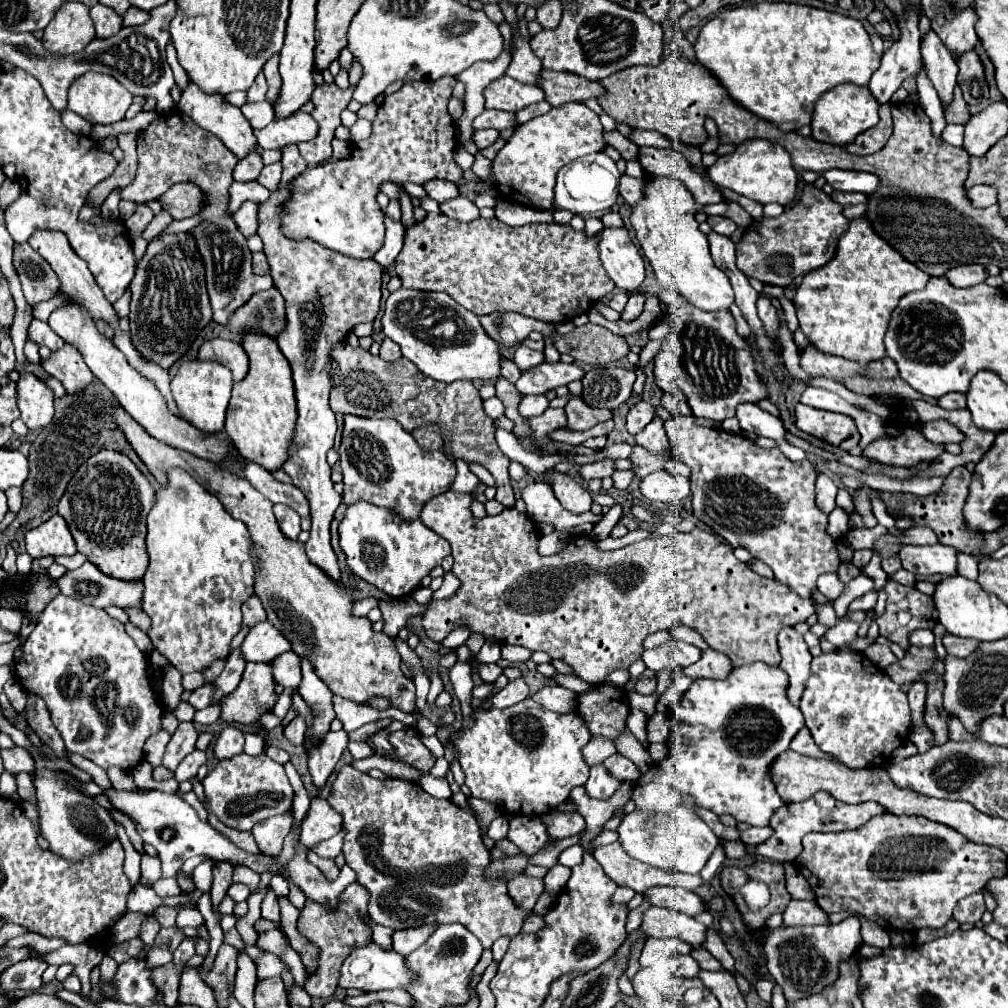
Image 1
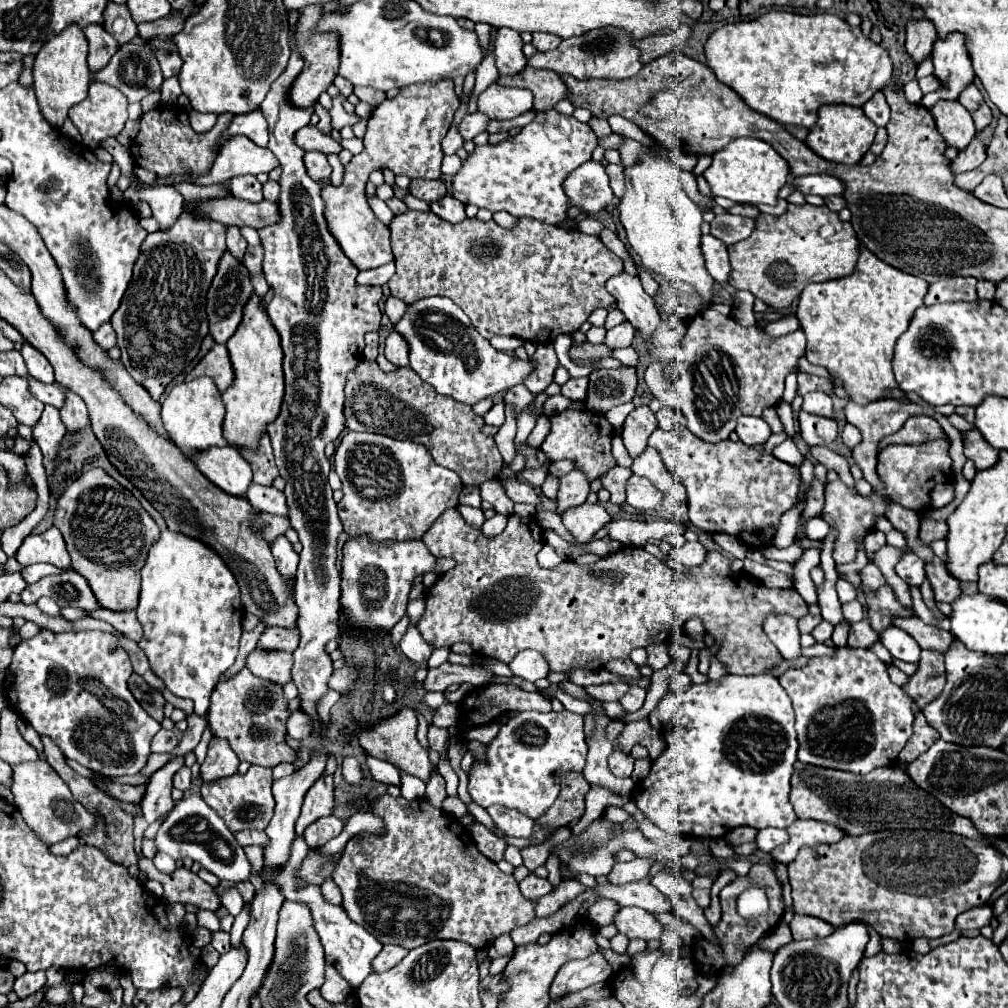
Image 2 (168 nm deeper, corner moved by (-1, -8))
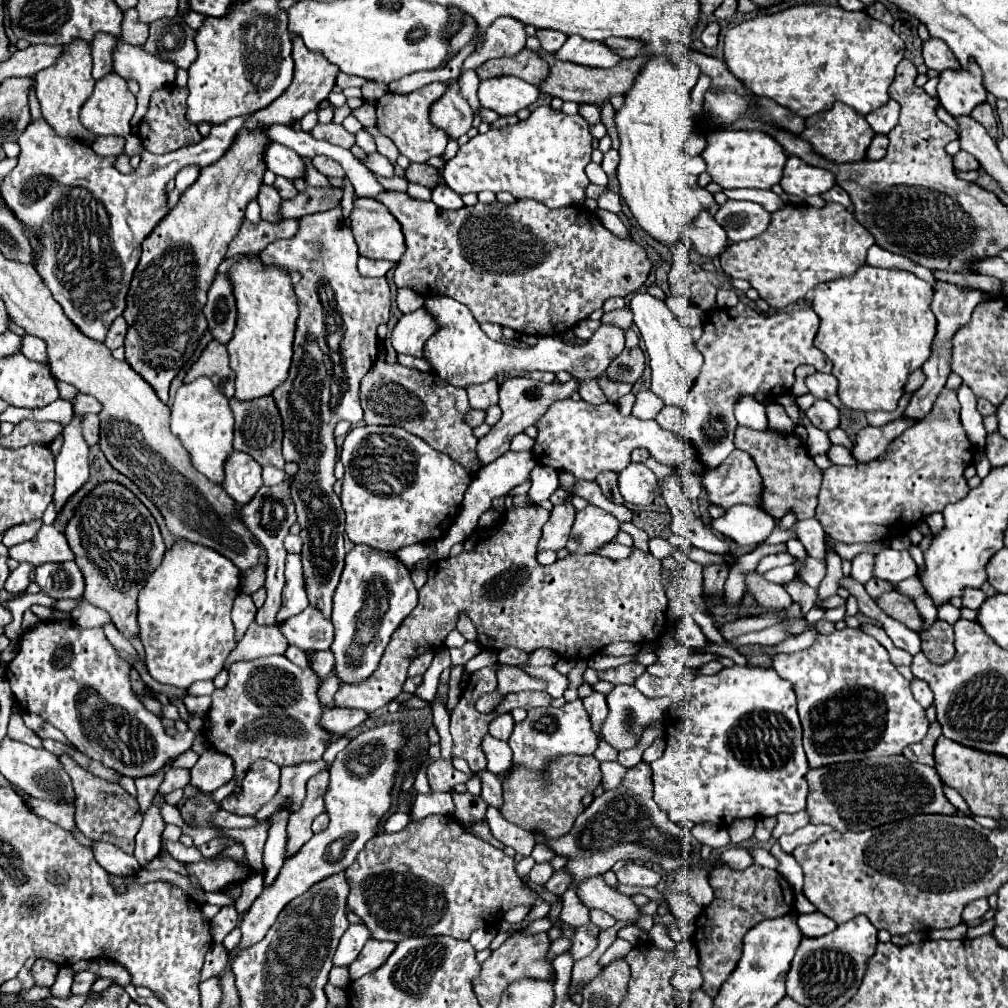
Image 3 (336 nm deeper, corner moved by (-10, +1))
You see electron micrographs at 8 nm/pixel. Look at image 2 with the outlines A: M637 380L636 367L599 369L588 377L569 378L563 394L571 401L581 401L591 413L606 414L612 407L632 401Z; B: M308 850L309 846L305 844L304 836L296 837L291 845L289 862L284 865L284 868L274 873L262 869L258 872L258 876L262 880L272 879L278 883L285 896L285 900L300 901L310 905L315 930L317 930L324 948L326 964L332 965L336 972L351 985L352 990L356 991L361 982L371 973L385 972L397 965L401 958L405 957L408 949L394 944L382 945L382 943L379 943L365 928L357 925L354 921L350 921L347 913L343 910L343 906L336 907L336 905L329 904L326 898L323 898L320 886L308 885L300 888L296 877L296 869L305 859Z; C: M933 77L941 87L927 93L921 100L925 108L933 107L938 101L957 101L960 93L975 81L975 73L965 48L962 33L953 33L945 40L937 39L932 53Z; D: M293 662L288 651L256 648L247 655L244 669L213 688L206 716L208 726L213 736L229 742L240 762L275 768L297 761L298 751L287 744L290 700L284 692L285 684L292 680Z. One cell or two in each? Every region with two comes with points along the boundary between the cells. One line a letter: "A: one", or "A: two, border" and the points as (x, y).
A: two, border (588, 377), (587, 391), (585, 404)
B: two, border (382, 945), (380, 951), (370, 962), (370, 969), (373, 972)
C: one
D: two, border (245, 668), (258, 676), (276, 681), (283, 686)

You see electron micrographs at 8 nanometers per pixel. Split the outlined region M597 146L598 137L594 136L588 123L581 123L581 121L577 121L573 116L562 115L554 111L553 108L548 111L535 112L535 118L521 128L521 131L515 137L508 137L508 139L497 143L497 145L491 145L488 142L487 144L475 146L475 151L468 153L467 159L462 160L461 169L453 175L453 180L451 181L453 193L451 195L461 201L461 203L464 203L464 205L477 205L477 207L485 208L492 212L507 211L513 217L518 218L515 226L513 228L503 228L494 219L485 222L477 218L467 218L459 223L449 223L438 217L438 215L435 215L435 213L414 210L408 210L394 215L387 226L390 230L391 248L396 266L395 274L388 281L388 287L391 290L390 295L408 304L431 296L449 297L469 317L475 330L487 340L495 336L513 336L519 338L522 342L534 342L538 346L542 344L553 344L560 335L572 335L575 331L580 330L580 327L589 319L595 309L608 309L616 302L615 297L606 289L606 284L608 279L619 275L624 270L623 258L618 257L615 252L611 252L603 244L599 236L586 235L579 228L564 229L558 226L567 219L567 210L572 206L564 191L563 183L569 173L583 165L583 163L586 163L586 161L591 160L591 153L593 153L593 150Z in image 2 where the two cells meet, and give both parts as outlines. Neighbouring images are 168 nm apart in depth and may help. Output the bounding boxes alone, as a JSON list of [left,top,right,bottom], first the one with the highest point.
[[451,111,598,225],[387,210,624,346]]

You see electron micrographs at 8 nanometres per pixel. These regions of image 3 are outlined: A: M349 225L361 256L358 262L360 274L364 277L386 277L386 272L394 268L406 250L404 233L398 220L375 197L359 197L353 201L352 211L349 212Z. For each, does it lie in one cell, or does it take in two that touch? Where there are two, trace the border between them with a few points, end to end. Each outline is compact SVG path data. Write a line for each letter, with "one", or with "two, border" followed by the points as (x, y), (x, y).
A: two, border (361, 257), (386, 259), (395, 262)

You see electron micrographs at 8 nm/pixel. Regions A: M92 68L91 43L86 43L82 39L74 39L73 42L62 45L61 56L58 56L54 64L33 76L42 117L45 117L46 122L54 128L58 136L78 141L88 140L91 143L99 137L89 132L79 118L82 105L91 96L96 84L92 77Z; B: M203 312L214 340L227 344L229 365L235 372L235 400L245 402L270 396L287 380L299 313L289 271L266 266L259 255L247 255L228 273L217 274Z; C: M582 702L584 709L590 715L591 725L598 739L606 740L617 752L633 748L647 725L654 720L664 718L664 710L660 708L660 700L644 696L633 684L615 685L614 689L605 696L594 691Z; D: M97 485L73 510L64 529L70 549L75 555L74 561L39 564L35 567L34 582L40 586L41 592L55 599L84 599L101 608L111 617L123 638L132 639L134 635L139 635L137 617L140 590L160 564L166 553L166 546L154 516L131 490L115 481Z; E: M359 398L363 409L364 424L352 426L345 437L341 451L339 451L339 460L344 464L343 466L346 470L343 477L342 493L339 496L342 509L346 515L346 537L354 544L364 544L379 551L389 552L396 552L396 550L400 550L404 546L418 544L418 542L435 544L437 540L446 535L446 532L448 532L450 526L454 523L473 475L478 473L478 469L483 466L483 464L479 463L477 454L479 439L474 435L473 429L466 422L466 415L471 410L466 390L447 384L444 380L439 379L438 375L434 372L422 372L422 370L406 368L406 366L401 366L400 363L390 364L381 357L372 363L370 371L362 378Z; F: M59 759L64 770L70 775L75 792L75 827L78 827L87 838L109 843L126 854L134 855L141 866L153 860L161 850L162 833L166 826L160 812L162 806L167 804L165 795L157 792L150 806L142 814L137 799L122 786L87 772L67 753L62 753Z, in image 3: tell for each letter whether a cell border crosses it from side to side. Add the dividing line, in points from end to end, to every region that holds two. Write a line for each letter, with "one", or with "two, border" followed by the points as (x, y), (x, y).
A: one
B: two, border (227, 273), (237, 309), (235, 327), (232, 337), (227, 343)
C: two, border (606, 695), (605, 700), (608, 713), (601, 727), (602, 738)
D: two, border (72, 561), (78, 566), (82, 579), (85, 582), (82, 593), (83, 598)
E: two, border (364, 424), (397, 425), (418, 435), (432, 447), (457, 461), (472, 475)
F: two, border (143, 814), (138, 831), (134, 836), (133, 854)

